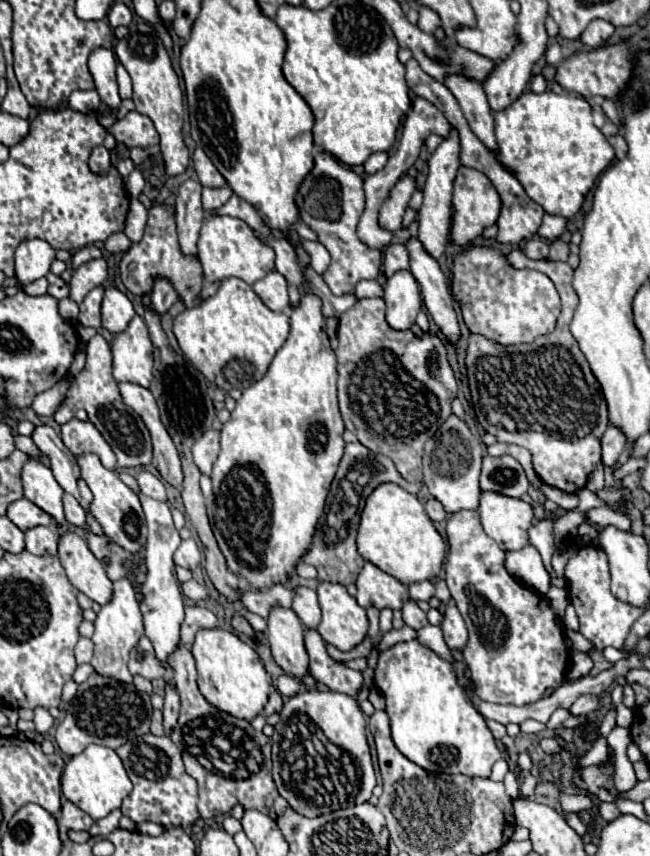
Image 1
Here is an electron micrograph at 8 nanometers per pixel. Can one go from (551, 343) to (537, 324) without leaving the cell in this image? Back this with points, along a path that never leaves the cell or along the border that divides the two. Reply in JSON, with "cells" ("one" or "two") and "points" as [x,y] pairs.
{"cells":"two","points":[[504,346],[532,343],[536,338],[550,334],[550,332],[555,330],[559,315],[561,314],[561,298],[556,290]]}

